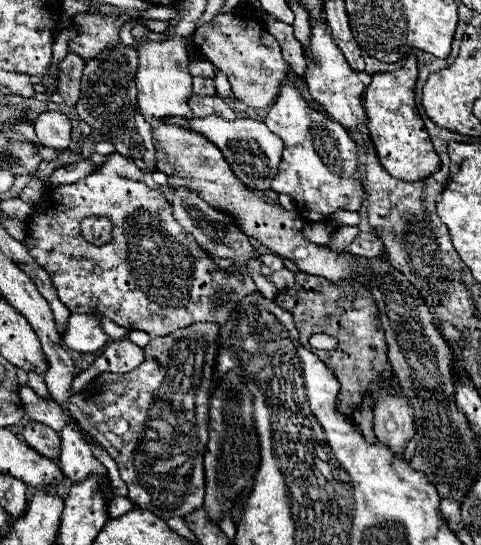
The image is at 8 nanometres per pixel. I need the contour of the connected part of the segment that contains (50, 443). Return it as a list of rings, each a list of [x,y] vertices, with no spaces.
[[[31,422],[23,430],[23,438],[33,450],[37,450],[41,456],[45,456],[49,460],[57,460],[59,454],[61,454],[59,434],[55,430],[51,430],[49,426],[45,426],[45,424]]]

